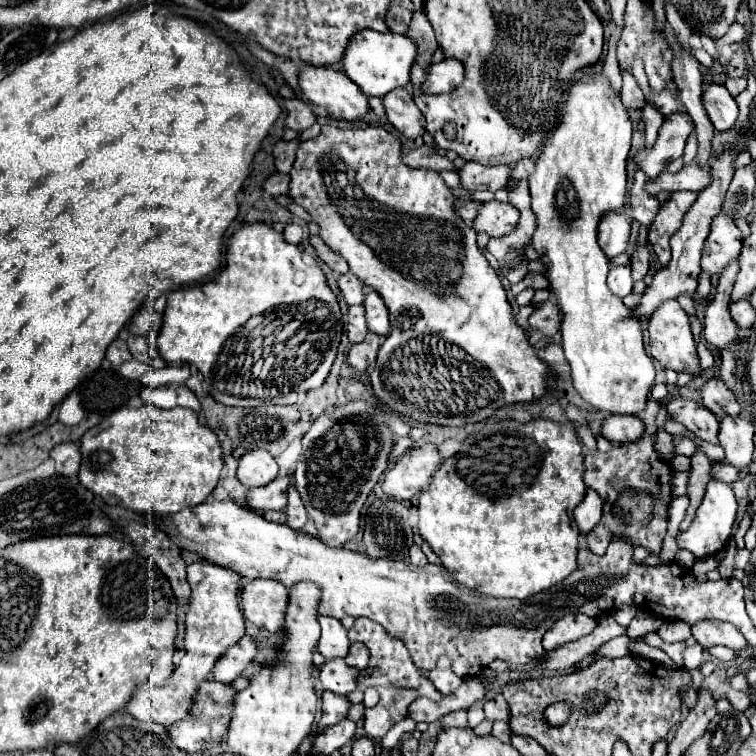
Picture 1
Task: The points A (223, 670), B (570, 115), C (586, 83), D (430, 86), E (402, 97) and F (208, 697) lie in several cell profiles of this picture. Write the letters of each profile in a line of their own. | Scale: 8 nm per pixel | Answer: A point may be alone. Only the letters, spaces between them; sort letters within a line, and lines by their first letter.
A
B C
D
E
F

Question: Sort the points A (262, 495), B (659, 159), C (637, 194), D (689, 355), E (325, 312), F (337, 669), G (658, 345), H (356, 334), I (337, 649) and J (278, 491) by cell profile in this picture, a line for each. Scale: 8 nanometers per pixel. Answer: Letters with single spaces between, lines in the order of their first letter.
A J
B
C
D G
E
F
H
I

